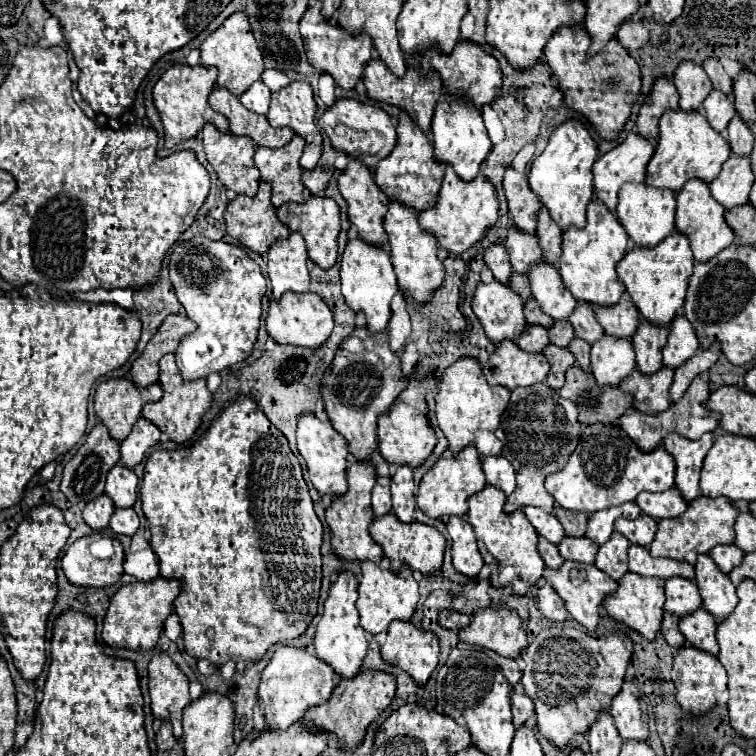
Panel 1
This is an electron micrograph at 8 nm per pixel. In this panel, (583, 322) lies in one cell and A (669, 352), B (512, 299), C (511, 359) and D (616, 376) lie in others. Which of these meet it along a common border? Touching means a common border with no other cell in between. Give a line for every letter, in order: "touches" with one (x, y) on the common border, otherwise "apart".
A: apart
B: apart
C: apart
D: touches (597, 340)

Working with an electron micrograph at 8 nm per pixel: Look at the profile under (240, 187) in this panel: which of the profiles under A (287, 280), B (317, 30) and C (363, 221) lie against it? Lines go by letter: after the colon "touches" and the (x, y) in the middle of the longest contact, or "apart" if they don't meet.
A: apart
B: apart
C: apart

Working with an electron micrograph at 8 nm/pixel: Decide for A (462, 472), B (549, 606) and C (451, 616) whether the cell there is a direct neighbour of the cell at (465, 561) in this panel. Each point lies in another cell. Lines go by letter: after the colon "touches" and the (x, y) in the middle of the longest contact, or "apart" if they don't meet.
A: touches (454, 515)
B: apart
C: apart

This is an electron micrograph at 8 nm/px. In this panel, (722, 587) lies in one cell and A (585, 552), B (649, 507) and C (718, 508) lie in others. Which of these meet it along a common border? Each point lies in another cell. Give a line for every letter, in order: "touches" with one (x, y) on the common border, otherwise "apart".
A: apart
B: apart
C: touches (698, 556)

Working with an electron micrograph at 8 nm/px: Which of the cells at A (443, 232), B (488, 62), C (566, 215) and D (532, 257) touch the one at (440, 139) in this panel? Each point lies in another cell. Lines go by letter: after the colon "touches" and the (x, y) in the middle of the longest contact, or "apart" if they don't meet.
A: touches (460, 177)
B: touches (463, 98)
C: apart
D: apart

